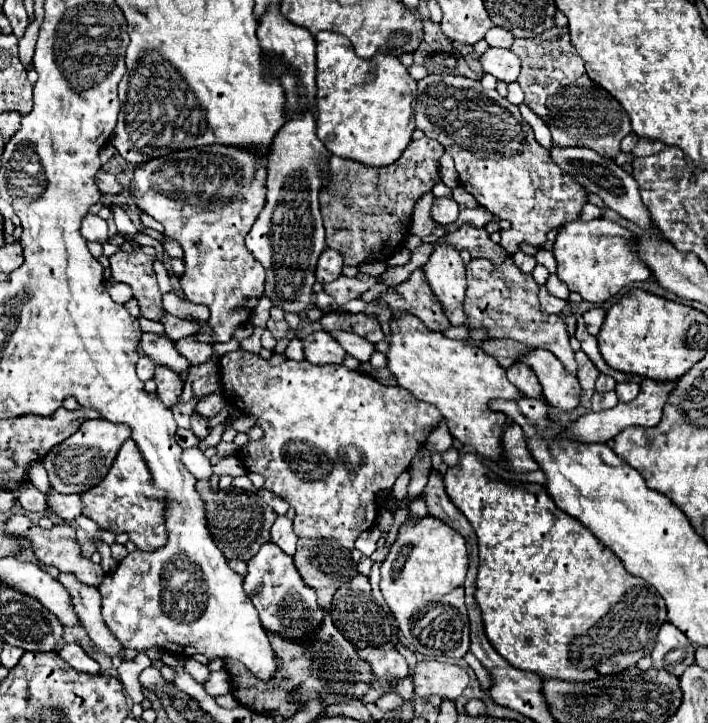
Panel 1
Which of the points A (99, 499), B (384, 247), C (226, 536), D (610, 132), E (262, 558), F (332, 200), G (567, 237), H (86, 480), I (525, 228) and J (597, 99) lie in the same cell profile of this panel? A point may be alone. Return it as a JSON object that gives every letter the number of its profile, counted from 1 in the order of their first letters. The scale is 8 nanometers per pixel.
{"A":1,"B":2,"C":3,"D":4,"E":5,"F":2,"G":6,"H":7,"I":8,"J":4}

